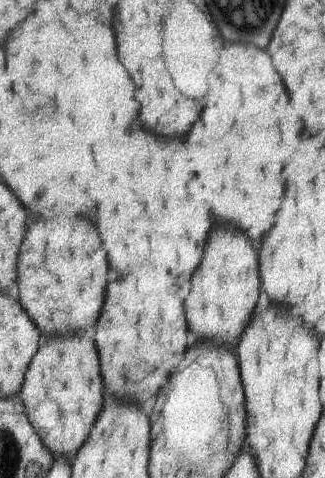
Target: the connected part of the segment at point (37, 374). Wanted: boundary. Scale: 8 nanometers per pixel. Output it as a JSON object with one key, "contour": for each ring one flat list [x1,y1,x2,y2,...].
{"contour":[[90,331,68,333,43,340,40,351,32,359,20,393,22,403,34,429,42,437,54,458,72,461,82,445,90,439,92,427,106,404,104,379,96,341]]}

